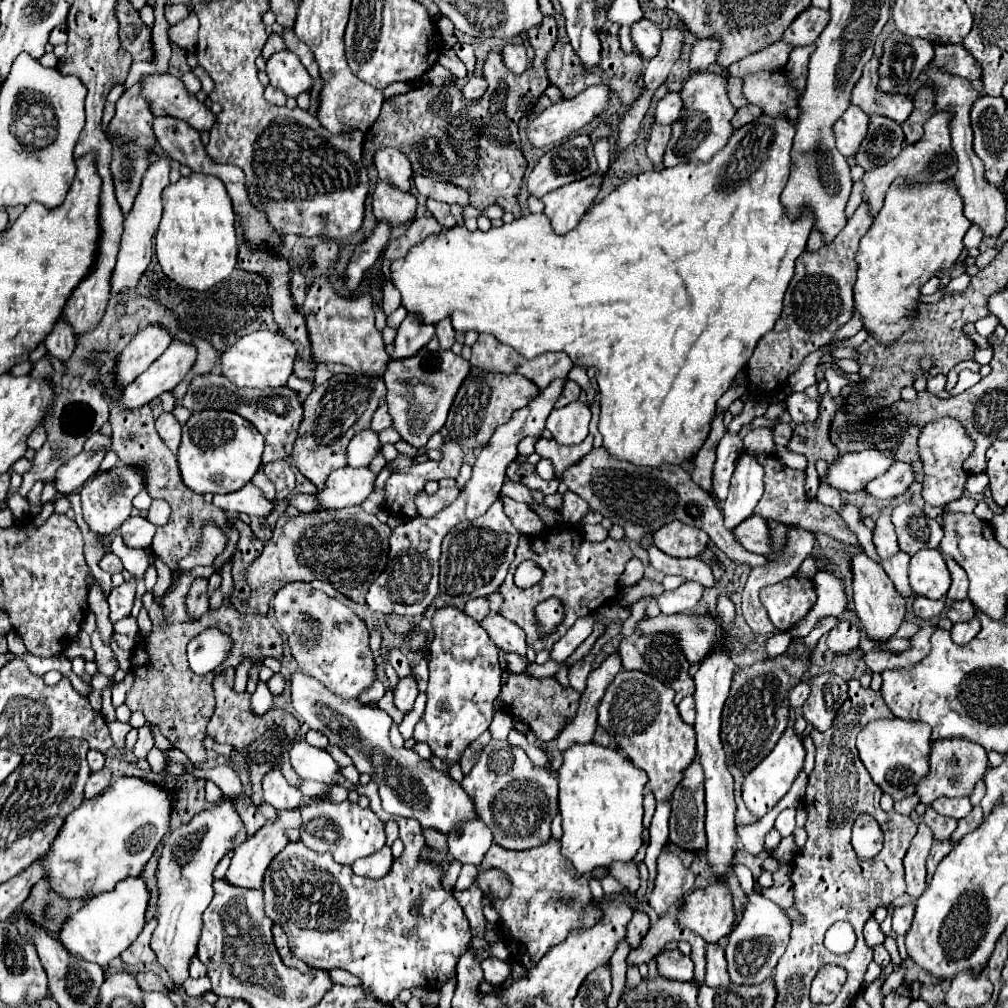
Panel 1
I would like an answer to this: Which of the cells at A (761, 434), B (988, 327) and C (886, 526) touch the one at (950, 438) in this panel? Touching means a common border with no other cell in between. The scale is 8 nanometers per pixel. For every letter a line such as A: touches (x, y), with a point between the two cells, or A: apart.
A: apart
B: apart
C: apart

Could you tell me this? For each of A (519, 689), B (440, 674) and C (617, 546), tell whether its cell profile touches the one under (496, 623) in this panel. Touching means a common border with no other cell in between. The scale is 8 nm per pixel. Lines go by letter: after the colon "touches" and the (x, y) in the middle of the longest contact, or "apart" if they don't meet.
A: apart
B: touches (489, 635)
C: touches (515, 623)

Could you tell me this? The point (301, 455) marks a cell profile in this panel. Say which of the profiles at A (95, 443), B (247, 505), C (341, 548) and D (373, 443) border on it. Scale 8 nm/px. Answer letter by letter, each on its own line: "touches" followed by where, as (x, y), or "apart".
A: apart
B: apart
C: apart
D: touches (349, 442)

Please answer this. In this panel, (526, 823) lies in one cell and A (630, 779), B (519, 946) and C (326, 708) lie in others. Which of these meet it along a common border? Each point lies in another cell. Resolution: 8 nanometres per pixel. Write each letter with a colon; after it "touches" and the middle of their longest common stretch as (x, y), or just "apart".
A: touches (558, 793)
B: touches (519, 849)
C: touches (471, 799)

